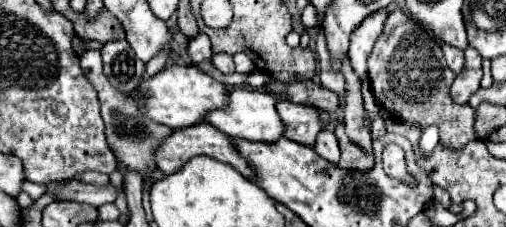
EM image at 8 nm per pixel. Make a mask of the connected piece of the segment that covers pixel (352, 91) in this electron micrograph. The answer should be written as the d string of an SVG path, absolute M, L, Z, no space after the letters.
M348 56L342 58L342 74L346 80L346 94L344 94L344 122L346 122L346 134L352 142L356 142L366 152L372 150L372 136L366 128L366 112L362 106L362 94L360 94L360 78L350 70Z

